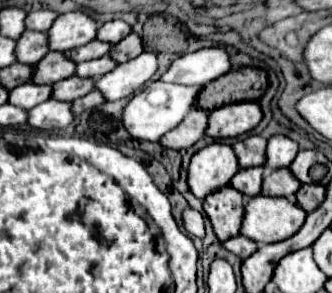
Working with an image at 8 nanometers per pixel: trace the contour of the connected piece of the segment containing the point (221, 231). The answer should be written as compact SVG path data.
M231 185L209 195L209 199L203 203L203 209L221 243L241 233L241 221L245 213L243 195L239 191L233 191Z

